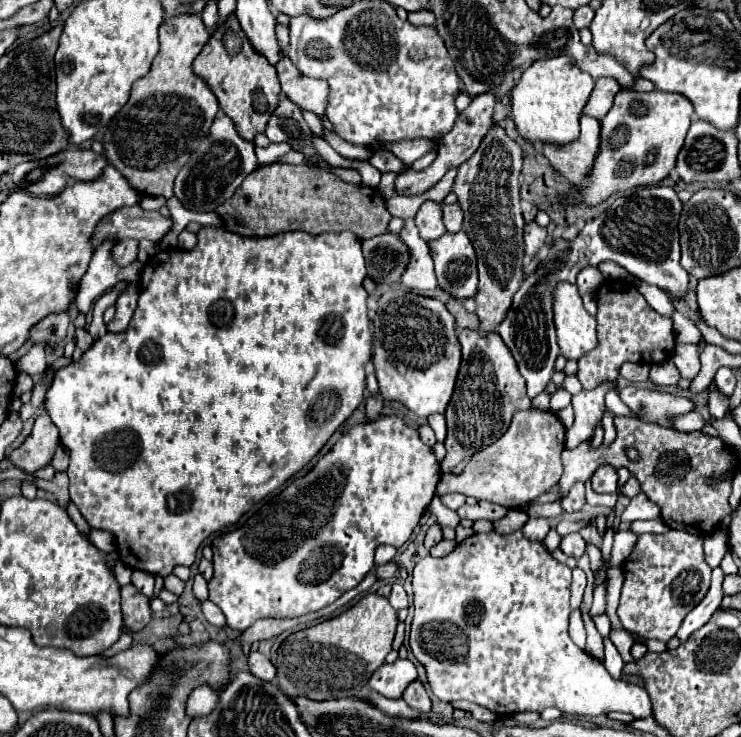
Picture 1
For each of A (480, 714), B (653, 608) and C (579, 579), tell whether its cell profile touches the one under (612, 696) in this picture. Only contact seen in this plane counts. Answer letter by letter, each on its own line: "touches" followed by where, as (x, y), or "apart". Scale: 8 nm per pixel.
A: touches (477, 704)
B: apart
C: touches (570, 590)

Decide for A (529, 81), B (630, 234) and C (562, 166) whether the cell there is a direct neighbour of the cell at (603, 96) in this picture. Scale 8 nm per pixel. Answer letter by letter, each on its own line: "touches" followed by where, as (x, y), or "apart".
A: touches (589, 97)
B: apart
C: touches (590, 116)

